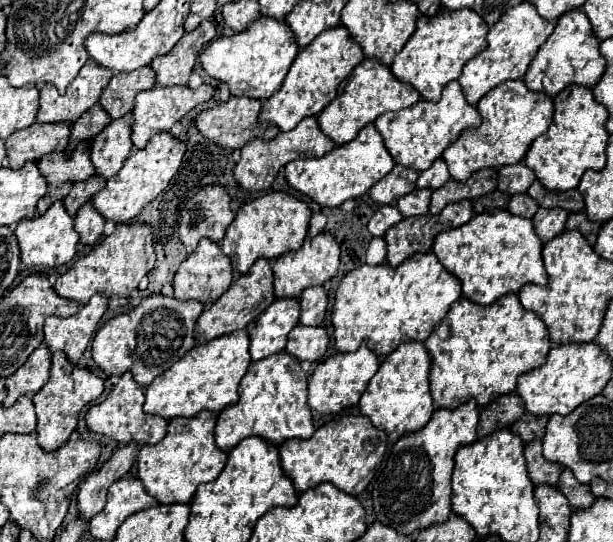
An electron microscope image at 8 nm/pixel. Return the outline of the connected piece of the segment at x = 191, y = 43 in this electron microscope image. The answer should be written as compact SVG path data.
M210 20L202 22L196 30L186 32L180 42L170 50L170 54L158 56L152 60L152 68L156 72L156 82L160 86L186 84L188 76L194 70L196 58L200 50L216 36L216 28Z

